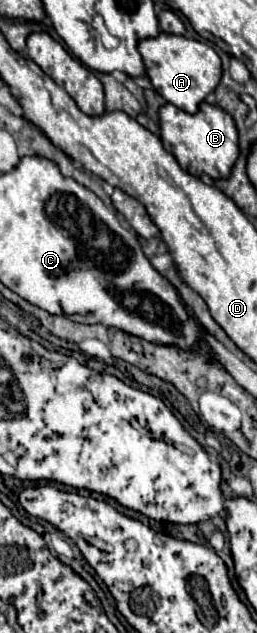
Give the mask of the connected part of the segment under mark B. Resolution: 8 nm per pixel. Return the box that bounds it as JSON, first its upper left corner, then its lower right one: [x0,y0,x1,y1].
[160,103,240,181]

